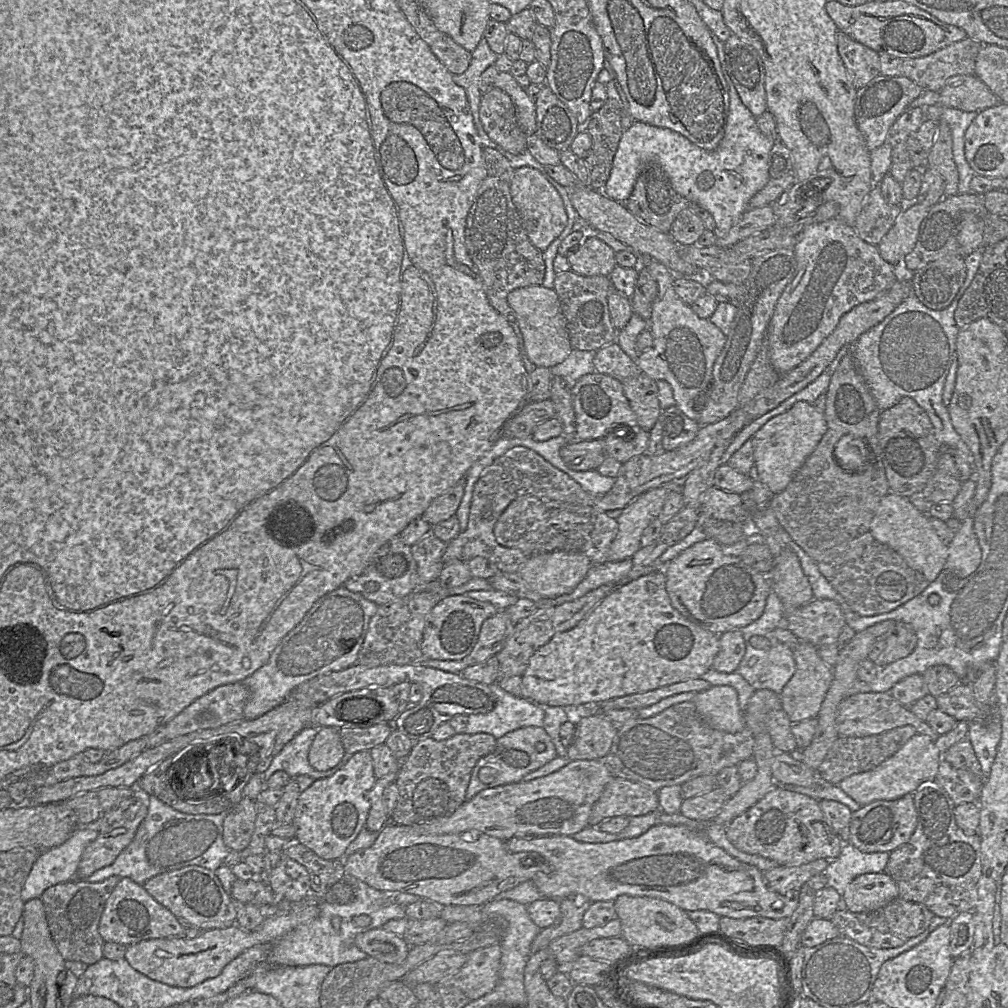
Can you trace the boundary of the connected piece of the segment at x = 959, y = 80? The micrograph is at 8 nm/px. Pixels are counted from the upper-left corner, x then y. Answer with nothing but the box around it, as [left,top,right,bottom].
[924,75,999,122]

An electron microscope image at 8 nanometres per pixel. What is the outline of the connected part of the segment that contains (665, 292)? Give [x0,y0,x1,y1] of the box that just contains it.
[636,258,726,422]

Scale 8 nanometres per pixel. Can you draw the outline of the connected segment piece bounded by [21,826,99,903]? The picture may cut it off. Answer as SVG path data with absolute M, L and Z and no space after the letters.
M93 826L78 827L61 845L40 851L23 886L23 902L40 898L51 886L79 880L75 877L82 853L98 834Z

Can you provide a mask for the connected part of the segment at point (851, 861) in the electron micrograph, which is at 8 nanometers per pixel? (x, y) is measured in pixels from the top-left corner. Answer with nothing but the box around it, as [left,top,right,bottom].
[824,843,889,911]

